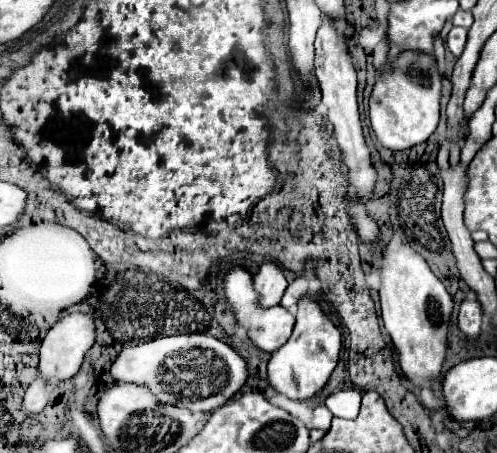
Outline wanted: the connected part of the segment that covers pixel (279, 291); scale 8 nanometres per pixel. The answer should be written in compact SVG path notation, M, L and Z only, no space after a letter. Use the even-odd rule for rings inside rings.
M262 262L254 274L254 288L260 296L260 308L272 308L280 302L288 282L274 262Z

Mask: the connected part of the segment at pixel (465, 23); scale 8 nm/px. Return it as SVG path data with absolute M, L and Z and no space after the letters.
M459 9L452 18L453 26L470 28L470 26L472 26L472 22L474 22L474 20L472 20L472 12L461 9Z

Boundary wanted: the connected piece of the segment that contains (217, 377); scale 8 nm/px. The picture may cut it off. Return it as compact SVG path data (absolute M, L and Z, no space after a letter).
M208 334L162 336L132 348L124 348L110 366L116 382L140 384L154 392L164 404L188 408L192 412L212 412L232 398L246 382L246 362L222 340Z

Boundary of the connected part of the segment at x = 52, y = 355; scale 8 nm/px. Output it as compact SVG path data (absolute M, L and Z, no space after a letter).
M70 314L56 322L42 340L40 346L40 360L38 360L38 376L46 380L68 380L72 378L84 360L84 354L94 344L94 320L88 314Z

